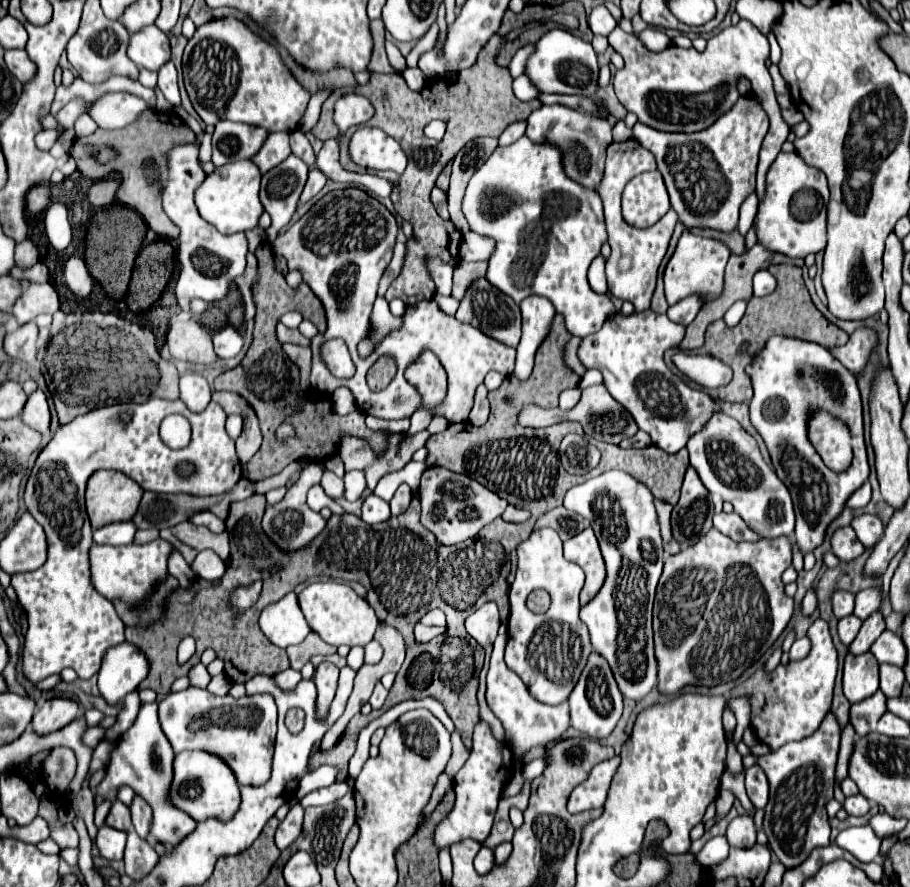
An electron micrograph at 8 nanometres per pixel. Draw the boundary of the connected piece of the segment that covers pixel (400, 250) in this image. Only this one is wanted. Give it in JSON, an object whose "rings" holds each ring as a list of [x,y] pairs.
{"rings":[[[400,231],[398,237],[396,237],[396,245],[394,245],[394,255],[392,255],[392,261],[388,265],[388,269],[384,271],[380,283],[378,283],[378,295],[384,297],[386,293],[386,287],[392,283],[392,279],[400,273],[400,267],[402,267],[402,261],[404,261],[404,251],[406,251],[406,235]]]}

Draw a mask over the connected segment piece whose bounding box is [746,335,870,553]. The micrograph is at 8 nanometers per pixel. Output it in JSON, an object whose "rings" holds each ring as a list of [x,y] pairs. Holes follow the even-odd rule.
{"rings":[[[774,335],[754,355],[752,365],[746,367],[752,379],[754,397],[750,401],[752,425],[762,435],[772,465],[778,477],[788,485],[796,507],[796,543],[808,553],[822,545],[828,523],[840,515],[846,499],[868,479],[870,465],[864,443],[862,399],[856,385],[856,377],[836,359],[832,353],[810,341]],[[810,407],[824,407],[828,413],[844,419],[852,431],[854,461],[844,473],[834,473],[824,467],[824,461],[816,455],[816,449],[808,443],[808,411]]]}

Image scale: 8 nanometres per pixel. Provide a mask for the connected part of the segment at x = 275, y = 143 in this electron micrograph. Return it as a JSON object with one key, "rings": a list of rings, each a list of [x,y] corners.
{"rings":[[[270,133],[264,141],[264,147],[252,157],[252,163],[258,165],[262,173],[266,173],[278,163],[282,163],[290,153],[292,151],[288,145],[288,133]]]}

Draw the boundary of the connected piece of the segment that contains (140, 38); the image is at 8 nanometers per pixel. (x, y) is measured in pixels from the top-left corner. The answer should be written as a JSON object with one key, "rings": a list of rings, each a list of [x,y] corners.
{"rings":[[[148,25],[130,35],[128,57],[150,71],[158,71],[170,59],[170,41],[158,27]]]}

